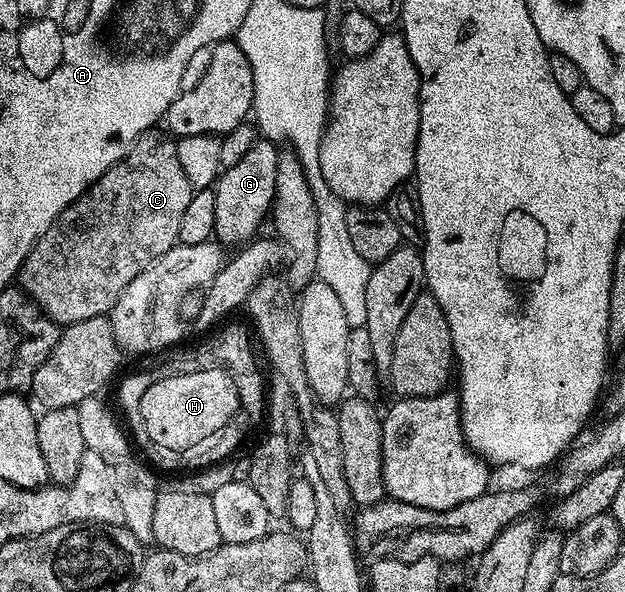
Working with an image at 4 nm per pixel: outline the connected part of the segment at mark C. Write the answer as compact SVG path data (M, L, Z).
M160 130L143 132L134 146L91 188L58 214L52 225L36 239L18 273L18 287L58 326L86 322L86 318L108 316L122 290L142 274L166 250L178 243L178 225L194 189L178 162L176 140Z

